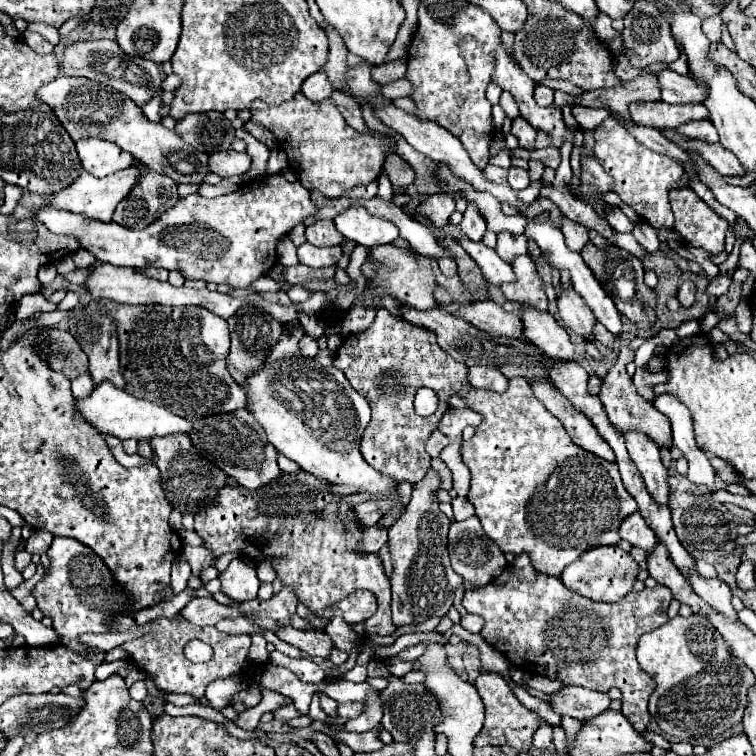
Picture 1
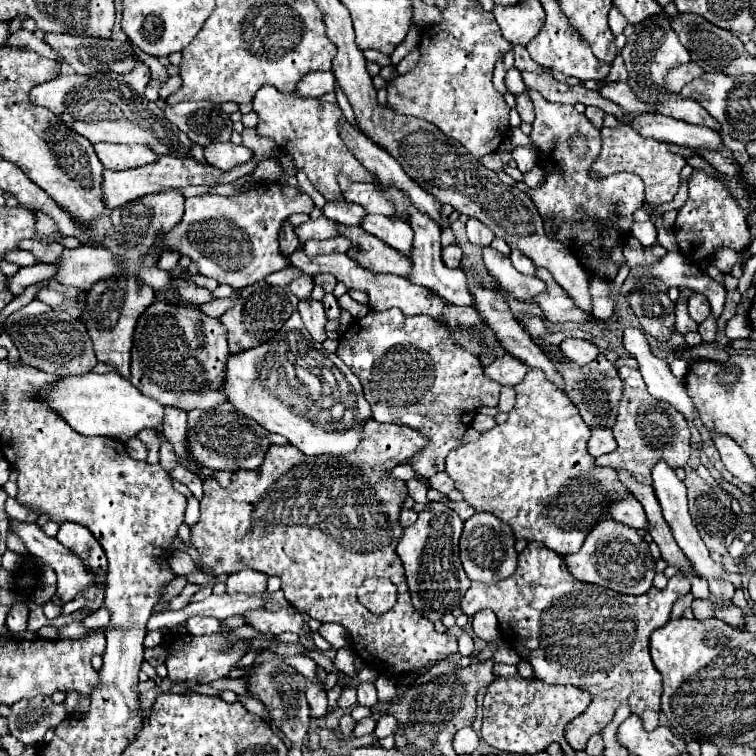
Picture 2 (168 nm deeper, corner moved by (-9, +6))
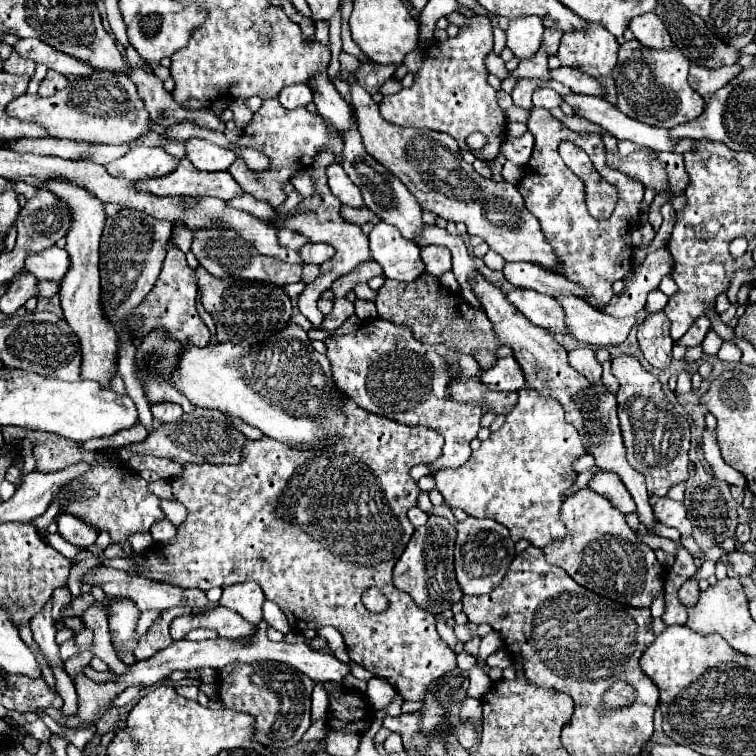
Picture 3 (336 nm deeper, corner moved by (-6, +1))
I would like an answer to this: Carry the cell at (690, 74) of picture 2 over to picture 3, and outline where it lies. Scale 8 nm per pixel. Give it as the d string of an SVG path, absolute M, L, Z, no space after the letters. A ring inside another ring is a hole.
M691 65L691 89L697 91L701 97L711 95L713 91L725 87L731 79L735 79L741 73L741 65L723 65L717 69Z

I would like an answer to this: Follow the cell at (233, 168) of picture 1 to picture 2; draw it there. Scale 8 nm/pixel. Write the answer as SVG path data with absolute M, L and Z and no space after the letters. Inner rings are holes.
M218 142L204 146L204 156L210 166L218 170L230 170L238 164L246 164L254 158L254 152L246 146L238 146L234 142Z

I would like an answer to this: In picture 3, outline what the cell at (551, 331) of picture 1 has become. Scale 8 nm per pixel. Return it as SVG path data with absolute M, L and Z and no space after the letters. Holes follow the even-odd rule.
M577 347L569 351L569 363L579 371L583 377L587 377L589 383L599 383L601 381L601 363L595 359L593 349L589 347Z

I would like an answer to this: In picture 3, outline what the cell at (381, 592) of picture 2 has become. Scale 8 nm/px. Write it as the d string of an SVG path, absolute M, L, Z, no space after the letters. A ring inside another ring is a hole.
M377 589L365 591L363 603L365 603L365 607L371 609L371 611L385 611L385 607L387 607L387 599L385 599L385 597L381 595L381 591L377 591Z

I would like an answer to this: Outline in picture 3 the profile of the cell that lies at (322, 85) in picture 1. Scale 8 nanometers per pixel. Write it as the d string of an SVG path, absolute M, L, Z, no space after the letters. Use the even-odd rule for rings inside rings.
M301 83L301 85L285 87L277 99L281 101L283 107L297 109L297 107L305 107L307 103L313 101L313 91L311 91L311 87L307 83Z

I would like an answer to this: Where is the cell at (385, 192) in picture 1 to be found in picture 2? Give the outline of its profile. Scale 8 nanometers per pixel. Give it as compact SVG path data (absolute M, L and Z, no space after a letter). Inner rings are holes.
M336 86L336 92L338 92L338 106L342 108L346 120L348 120L354 128L360 130L360 126L358 126L358 122L356 122L356 118L354 118L354 110L352 110L352 106L350 106L350 102L348 102L348 98L346 98L346 94L340 90L340 86Z

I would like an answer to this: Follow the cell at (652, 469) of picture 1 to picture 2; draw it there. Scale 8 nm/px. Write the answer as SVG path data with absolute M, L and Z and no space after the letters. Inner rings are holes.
M658 460L658 462L654 464L654 468L652 468L652 480L654 480L652 488L654 488L654 492L656 492L656 498L658 498L660 506L662 506L664 520L670 524L670 528L672 528L672 532L674 532L674 540L678 542L680 550L682 550L682 552L686 554L686 558L690 560L692 570L698 572L700 578L704 578L704 580L708 580L708 582L710 582L710 580L720 580L720 582L722 582L724 576L726 576L726 568L724 568L720 562L714 562L714 560L710 558L706 544L702 542L702 538L700 538L696 526L692 524L692 518L690 518L690 514L688 514L688 504L686 504L686 486L684 486L684 482L674 474L674 470L672 470L664 460Z

